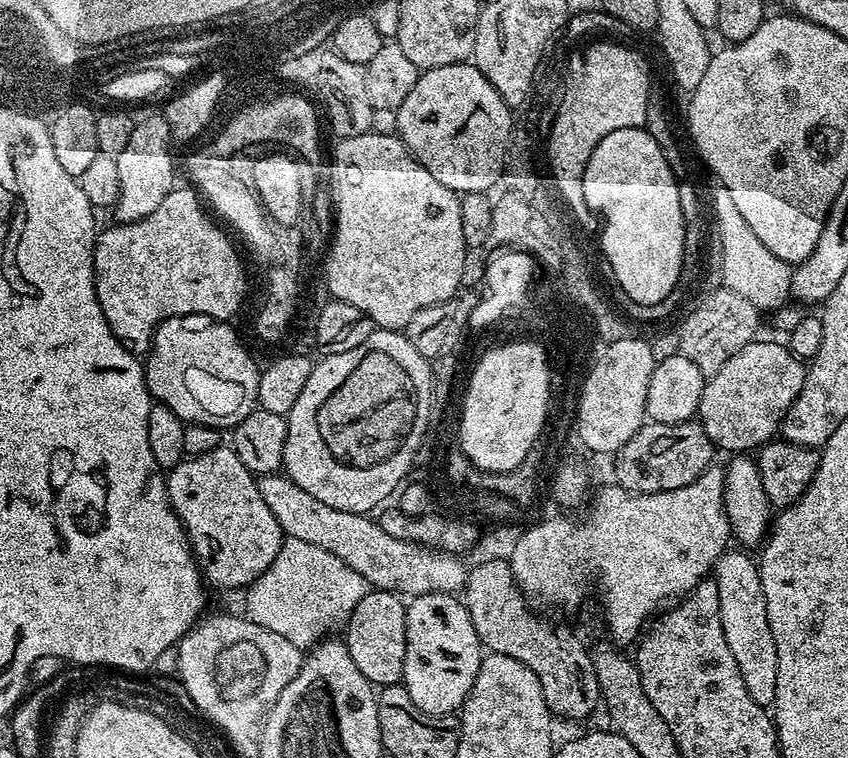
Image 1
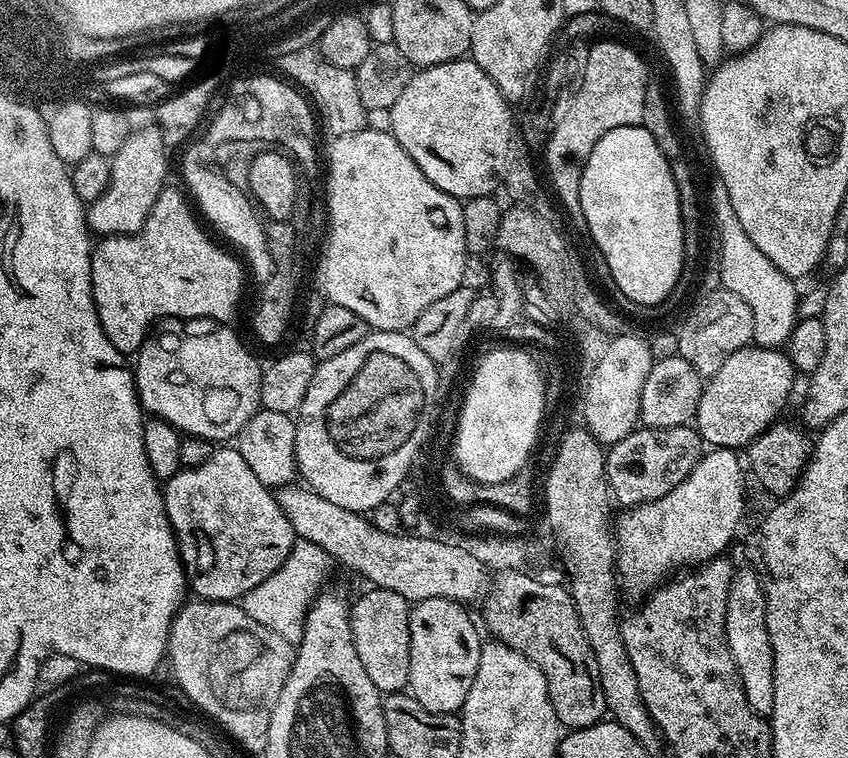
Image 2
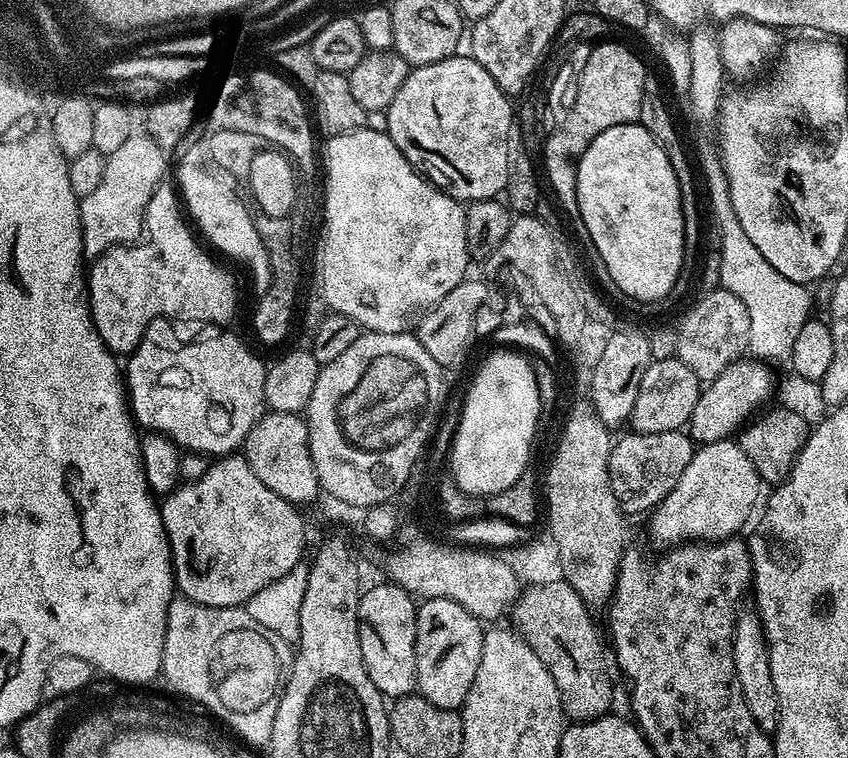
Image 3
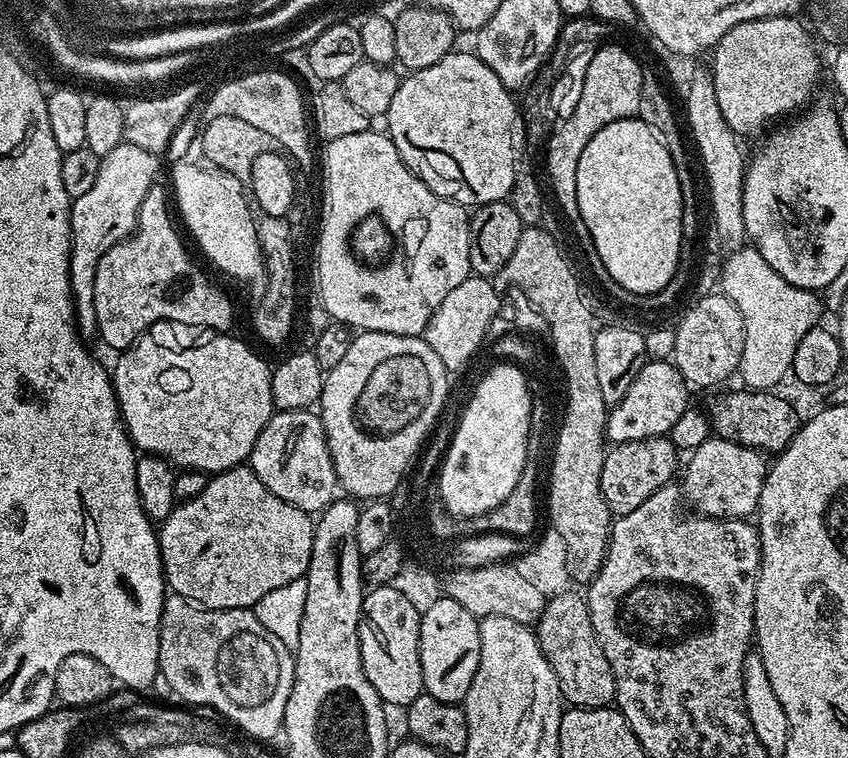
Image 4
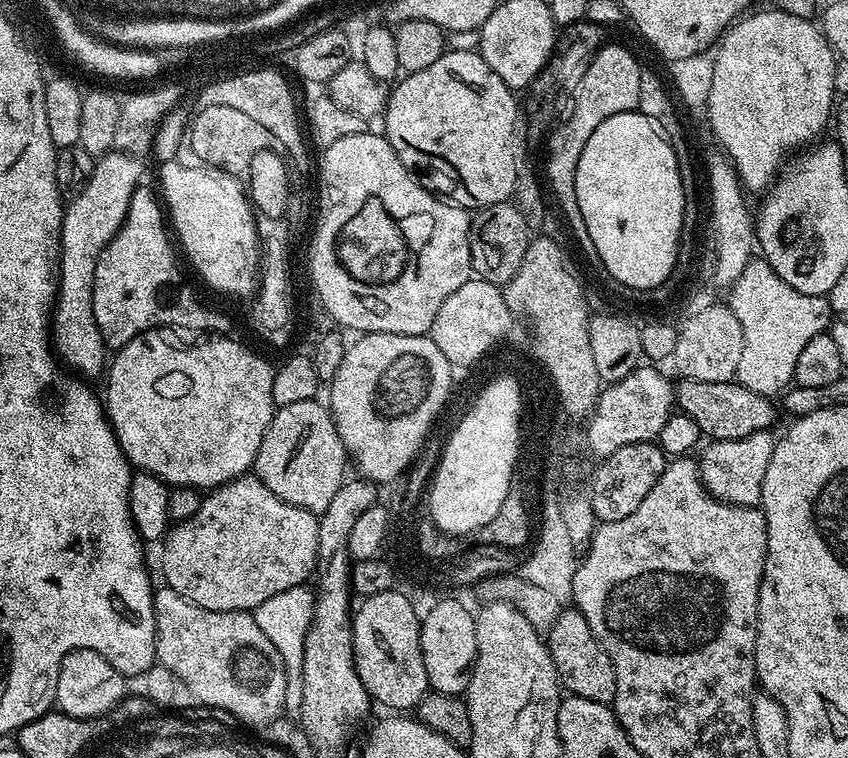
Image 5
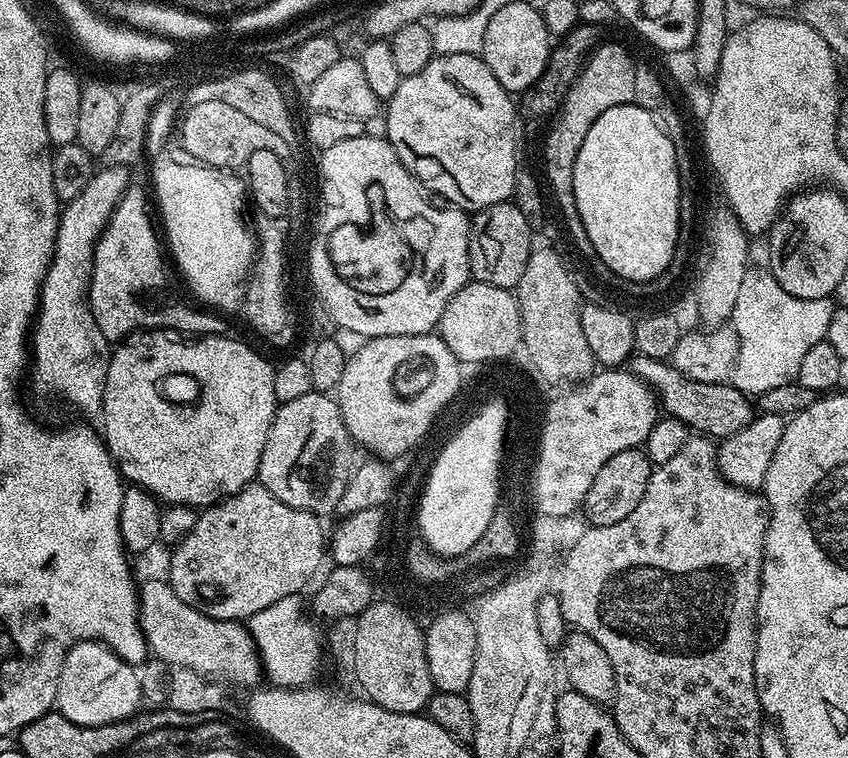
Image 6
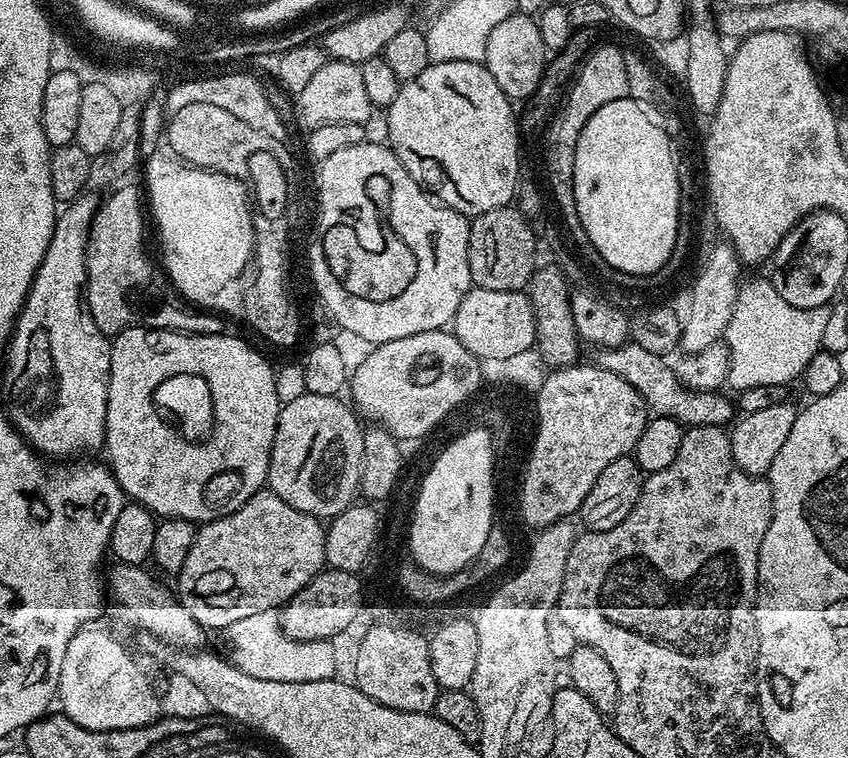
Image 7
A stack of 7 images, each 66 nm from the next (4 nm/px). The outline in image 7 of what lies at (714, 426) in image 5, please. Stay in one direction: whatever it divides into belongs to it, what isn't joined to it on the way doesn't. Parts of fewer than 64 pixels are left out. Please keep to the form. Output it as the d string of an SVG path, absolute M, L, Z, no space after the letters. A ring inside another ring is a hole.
M631 342L617 348L602 348L595 354L597 356L594 360L599 367L610 370L610 374L618 374L618 378L626 378L626 382L630 382L630 386L638 390L652 416L669 416L688 428L728 426L733 423L734 404L723 396L723 391L695 392L692 388L687 388L677 378L675 367L671 363L667 364L669 361L665 357L650 354L650 350Z

